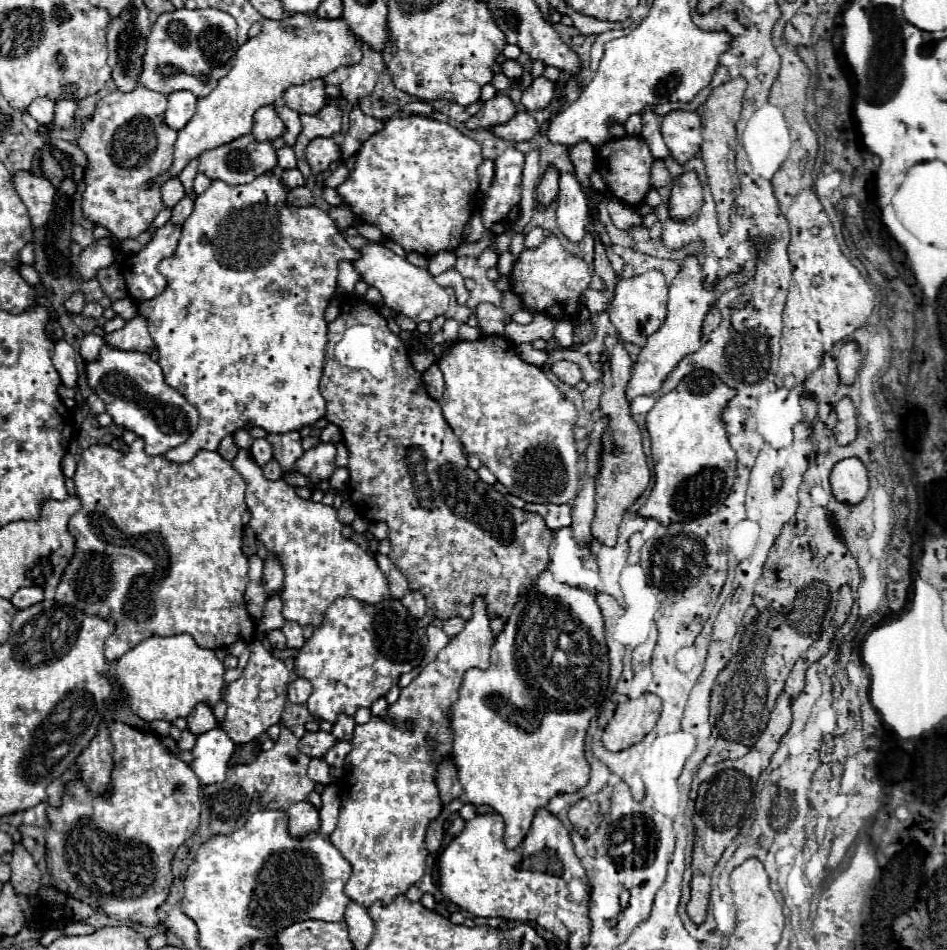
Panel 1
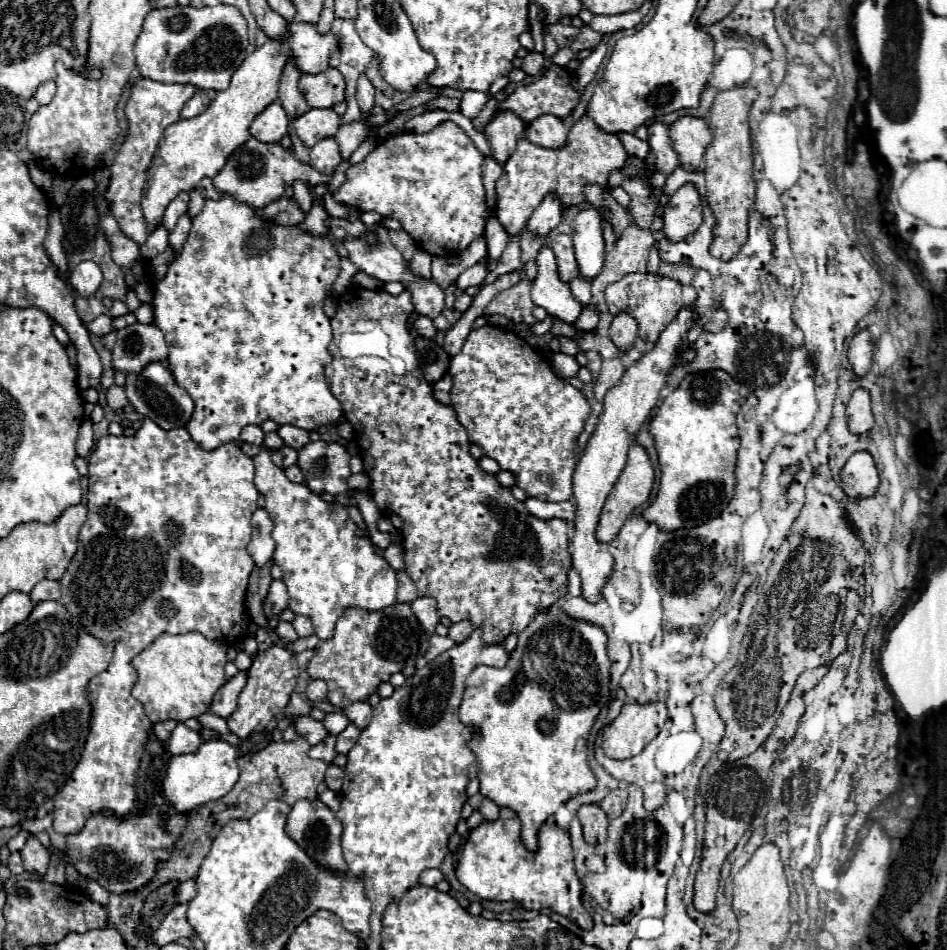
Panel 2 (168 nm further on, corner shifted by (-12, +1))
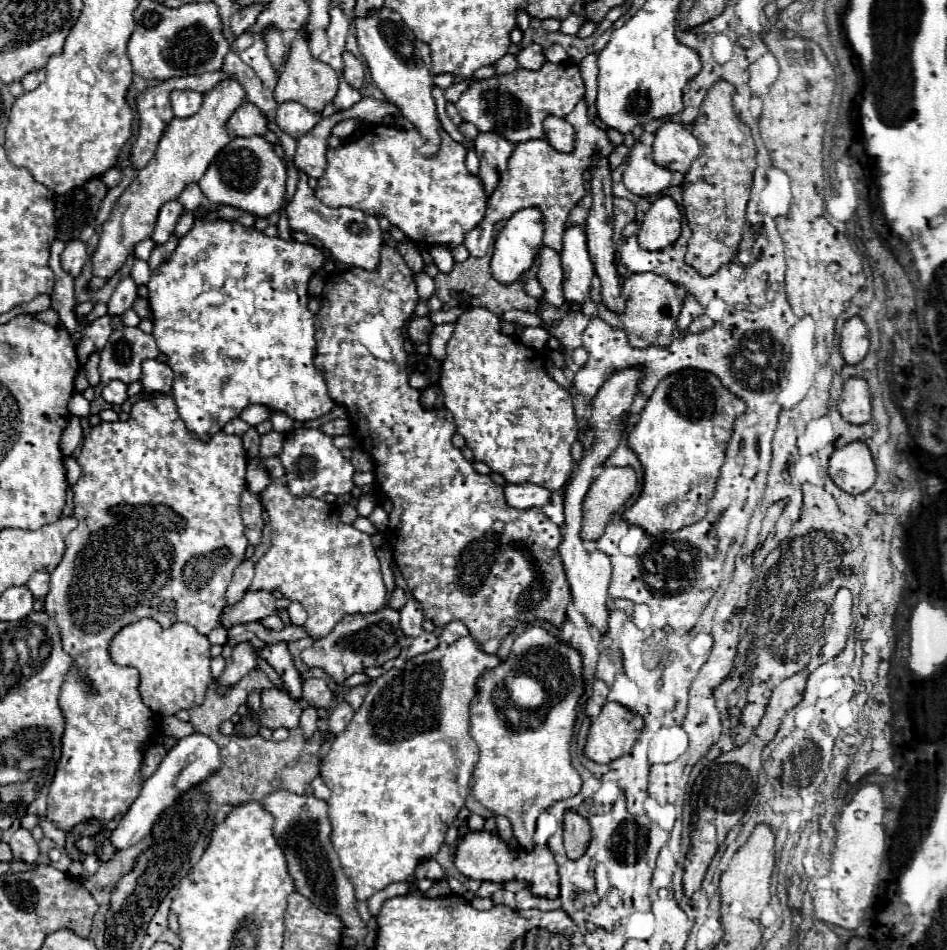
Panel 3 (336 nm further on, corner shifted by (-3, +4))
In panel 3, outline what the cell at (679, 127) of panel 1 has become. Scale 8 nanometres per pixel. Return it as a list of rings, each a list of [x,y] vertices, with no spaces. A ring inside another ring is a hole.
[[[663,123],[661,129],[655,133],[653,141],[653,157],[657,165],[663,165],[665,169],[687,173],[691,167],[691,161],[699,157],[701,147],[699,141],[693,137],[691,129],[681,123]]]

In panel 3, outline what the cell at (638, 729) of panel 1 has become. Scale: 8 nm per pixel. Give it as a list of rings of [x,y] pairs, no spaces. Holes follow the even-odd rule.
[[[619,703],[603,705],[599,717],[593,719],[587,741],[585,757],[595,763],[607,763],[629,753],[643,729],[643,719]]]

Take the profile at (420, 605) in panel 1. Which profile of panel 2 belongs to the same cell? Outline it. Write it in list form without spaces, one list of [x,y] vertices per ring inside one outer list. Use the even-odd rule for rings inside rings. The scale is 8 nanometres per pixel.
[[[418,598],[412,602],[412,610],[416,614],[416,618],[420,620],[420,624],[424,626],[424,630],[428,634],[434,632],[440,616],[438,616],[438,608],[436,608],[436,600],[432,598]]]

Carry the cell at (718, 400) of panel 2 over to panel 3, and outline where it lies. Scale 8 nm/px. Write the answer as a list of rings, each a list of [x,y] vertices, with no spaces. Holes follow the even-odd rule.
[[[685,369],[673,375],[667,375],[655,387],[653,395],[647,399],[645,409],[641,411],[639,423],[629,433],[627,445],[639,457],[643,465],[643,489],[639,499],[623,513],[623,519],[631,525],[643,527],[647,535],[659,535],[665,531],[677,531],[681,527],[693,525],[707,513],[707,503],[711,501],[719,477],[719,469],[725,461],[725,447],[733,433],[733,421],[737,419],[737,409],[745,403],[735,397],[721,381],[707,371]]]

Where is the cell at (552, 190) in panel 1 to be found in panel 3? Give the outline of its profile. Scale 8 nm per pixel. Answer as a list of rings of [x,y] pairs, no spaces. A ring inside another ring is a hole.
[[[535,207],[517,211],[513,217],[507,219],[503,229],[495,237],[495,249],[493,249],[493,259],[491,259],[491,273],[495,281],[503,285],[511,285],[519,281],[521,275],[529,271],[529,267],[533,265],[535,255],[539,253],[541,247],[543,247],[543,213]]]

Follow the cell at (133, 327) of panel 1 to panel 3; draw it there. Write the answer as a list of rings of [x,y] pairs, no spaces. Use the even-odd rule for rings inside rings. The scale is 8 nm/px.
[[[139,327],[115,329],[109,335],[107,345],[99,353],[99,373],[103,383],[119,379],[133,383],[141,379],[141,363],[145,359],[159,357],[153,335],[143,333]]]

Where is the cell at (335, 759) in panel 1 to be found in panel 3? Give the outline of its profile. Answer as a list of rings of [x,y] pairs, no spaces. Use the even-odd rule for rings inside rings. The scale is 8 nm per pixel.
[[[343,701],[343,703],[339,703],[339,705],[333,709],[333,713],[329,715],[329,721],[327,721],[327,723],[329,723],[329,727],[327,727],[327,729],[329,729],[331,733],[335,733],[335,735],[337,735],[337,733],[341,733],[341,731],[349,725],[349,721],[351,721],[353,713],[355,713],[355,711],[351,709],[351,705],[347,705],[345,701]]]

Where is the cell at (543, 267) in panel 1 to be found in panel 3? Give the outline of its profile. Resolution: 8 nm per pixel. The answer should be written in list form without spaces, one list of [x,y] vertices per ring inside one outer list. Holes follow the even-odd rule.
[[[579,101],[577,107],[565,117],[575,127],[575,151],[573,153],[559,153],[553,149],[547,141],[525,141],[519,143],[509,159],[507,171],[503,173],[499,187],[487,201],[487,213],[483,221],[477,225],[477,229],[471,229],[467,233],[463,245],[469,249],[473,257],[483,257],[489,243],[493,241],[493,223],[499,219],[509,219],[517,209],[523,207],[537,207],[543,213],[545,219],[545,237],[543,243],[555,251],[561,251],[561,239],[567,229],[567,217],[569,211],[583,199],[585,187],[583,187],[583,171],[591,167],[591,155],[593,151],[599,151],[601,155],[609,155],[613,151],[611,141],[607,139],[605,131],[599,129],[587,115],[585,101]]]

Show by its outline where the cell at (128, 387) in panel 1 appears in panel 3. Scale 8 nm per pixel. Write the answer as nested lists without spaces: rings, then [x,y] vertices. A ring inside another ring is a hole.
[[[147,359],[143,363],[143,393],[169,393],[173,385],[173,371],[167,363],[161,363],[157,359]]]

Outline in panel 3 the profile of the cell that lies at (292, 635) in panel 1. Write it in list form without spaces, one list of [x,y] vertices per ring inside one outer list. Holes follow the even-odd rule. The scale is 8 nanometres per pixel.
[[[293,601],[287,611],[289,611],[289,617],[291,617],[291,623],[293,625],[303,625],[307,621],[307,611],[297,601]]]

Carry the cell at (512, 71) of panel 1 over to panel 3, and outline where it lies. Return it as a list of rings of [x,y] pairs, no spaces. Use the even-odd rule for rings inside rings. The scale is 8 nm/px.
[[[531,43],[531,45],[527,45],[527,47],[523,47],[523,49],[519,51],[517,61],[519,61],[519,65],[521,65],[523,69],[533,69],[533,71],[537,71],[537,69],[541,69],[543,63],[547,61],[547,59],[545,59],[545,49],[543,49],[541,45]]]

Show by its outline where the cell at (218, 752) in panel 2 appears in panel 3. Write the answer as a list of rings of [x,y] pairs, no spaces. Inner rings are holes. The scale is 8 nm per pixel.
[[[193,733],[187,735],[183,739],[177,741],[177,745],[173,749],[169,749],[169,753],[165,755],[165,759],[161,761],[161,765],[157,767],[157,771],[143,783],[143,789],[139,793],[139,797],[135,799],[135,803],[129,807],[129,811],[121,817],[119,825],[109,833],[109,841],[111,845],[121,851],[127,849],[135,843],[139,843],[141,839],[145,839],[147,835],[151,835],[151,829],[155,825],[155,821],[159,819],[159,815],[163,813],[165,807],[173,805],[173,801],[187,791],[189,787],[201,783],[203,779],[207,779],[213,771],[217,771],[221,767],[221,755],[219,755],[219,747],[201,733]]]

